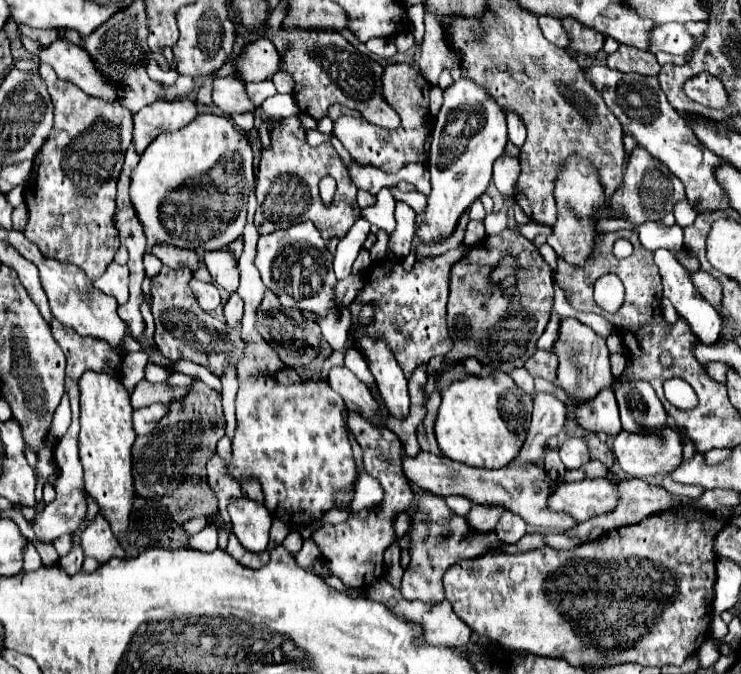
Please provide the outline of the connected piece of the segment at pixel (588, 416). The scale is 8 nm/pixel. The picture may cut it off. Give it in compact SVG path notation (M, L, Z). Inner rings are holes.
M603 389L595 399L575 409L575 419L589 431L617 435L621 431L621 421L615 393L611 389Z

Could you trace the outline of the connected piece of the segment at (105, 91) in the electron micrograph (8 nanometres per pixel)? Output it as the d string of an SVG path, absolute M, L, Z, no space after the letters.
M57 39L39 53L39 61L55 69L59 79L67 79L81 87L87 95L99 97L103 101L115 101L121 93L113 87L93 65L89 55L67 39Z

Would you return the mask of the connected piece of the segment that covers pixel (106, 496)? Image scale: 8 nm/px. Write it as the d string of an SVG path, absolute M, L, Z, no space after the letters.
M85 371L79 379L81 389L81 433L79 455L85 471L85 491L99 505L99 515L105 517L115 533L123 537L129 531L135 489L133 489L133 461L131 447L137 439L133 427L131 395L117 377L107 373Z

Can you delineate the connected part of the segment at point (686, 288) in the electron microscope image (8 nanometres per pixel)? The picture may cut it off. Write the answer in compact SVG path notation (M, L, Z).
M657 249L655 251L655 265L659 267L659 273L661 273L661 279L663 279L663 295L669 297L669 301L673 303L677 313L681 317L685 317L685 321L691 325L691 331L699 337L699 341L705 343L705 345L713 345L719 339L719 331L721 331L721 319L715 313L715 309L693 287L693 283L689 281L687 271L677 263L677 259L675 259L675 255L671 251Z

